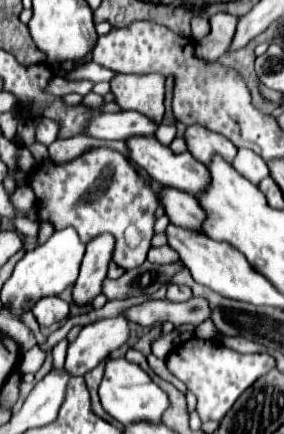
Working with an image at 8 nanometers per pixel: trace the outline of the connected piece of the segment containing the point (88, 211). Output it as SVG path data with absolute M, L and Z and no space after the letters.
M96 148L68 164L38 166L30 176L30 186L36 192L38 212L44 220L50 220L56 230L74 226L86 242L96 234L110 232L116 238L112 260L124 270L138 268L152 246L156 210L160 200L150 190L148 182L136 174L132 164L114 150Z

